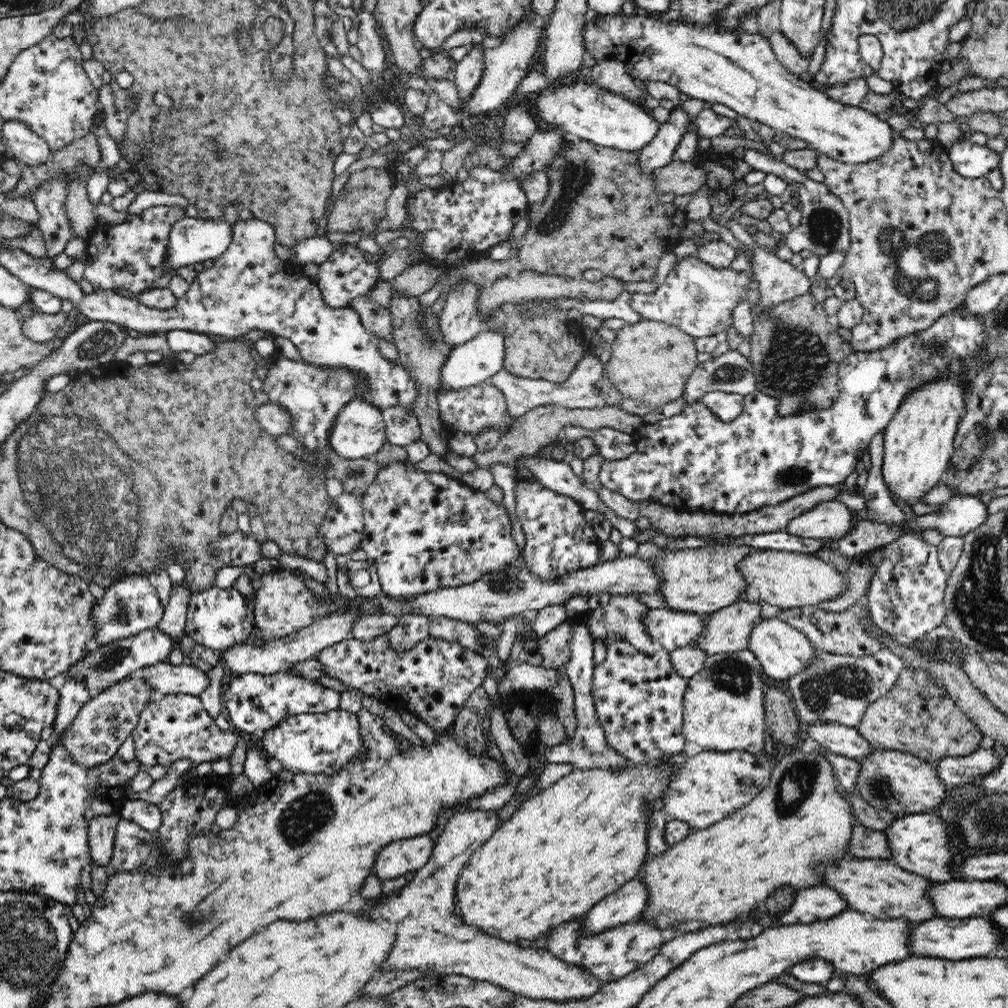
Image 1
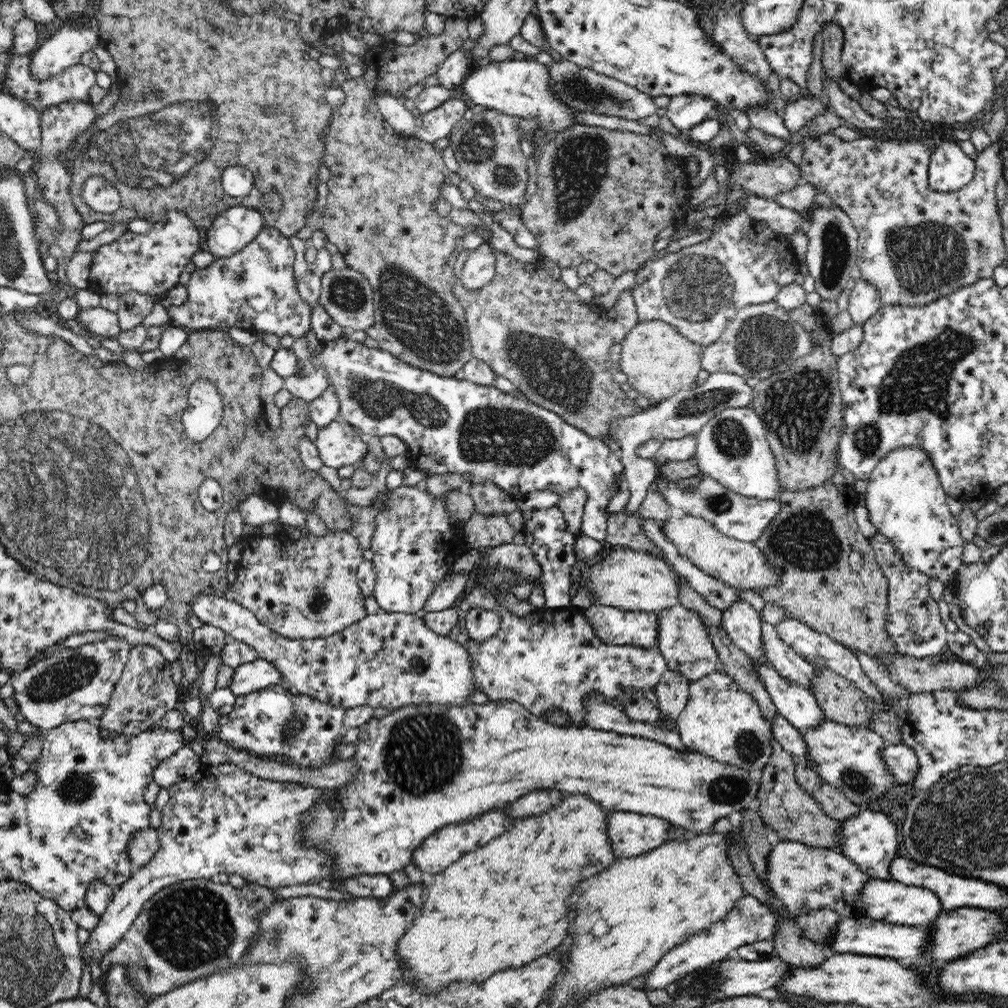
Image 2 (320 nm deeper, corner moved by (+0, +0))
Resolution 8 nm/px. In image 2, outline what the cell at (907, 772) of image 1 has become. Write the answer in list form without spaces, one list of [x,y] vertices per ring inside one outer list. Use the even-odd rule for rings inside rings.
[[[825,719],[818,726],[798,731],[806,741],[806,759],[810,761],[807,766],[818,773],[828,786],[835,786],[852,802],[862,805],[872,802],[898,784],[880,759],[879,752],[885,746],[884,740],[867,726],[846,726]]]

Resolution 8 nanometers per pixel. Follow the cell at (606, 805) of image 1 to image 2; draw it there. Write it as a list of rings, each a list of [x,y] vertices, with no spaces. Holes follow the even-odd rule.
[[[578,793],[566,794],[566,797],[548,812],[540,816],[518,818],[504,834],[493,838],[486,846],[479,848],[480,850],[474,850],[474,852],[466,854],[454,864],[435,874],[434,883],[424,890],[420,914],[416,914],[412,926],[408,927],[408,930],[405,930],[396,942],[394,953],[396,953],[396,959],[402,965],[402,979],[400,982],[412,985],[422,995],[437,995],[440,991],[446,989],[451,982],[482,983],[495,972],[520,968],[537,958],[545,957],[556,946],[560,946],[568,932],[570,920],[574,919],[574,904],[577,898],[576,895],[572,896],[572,890],[575,890],[577,884],[580,884],[583,880],[602,872],[608,864],[612,864],[617,859],[614,857],[604,826],[606,826],[606,811],[602,808],[602,805],[588,796]]]

